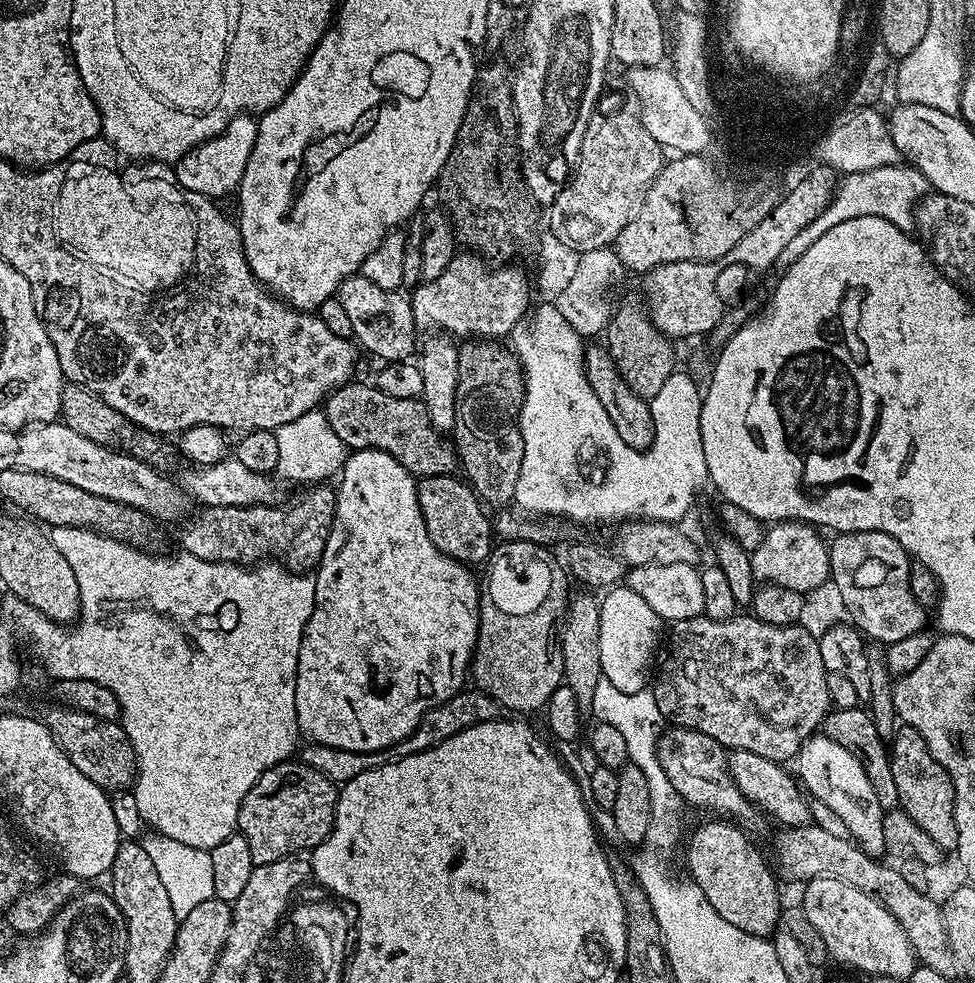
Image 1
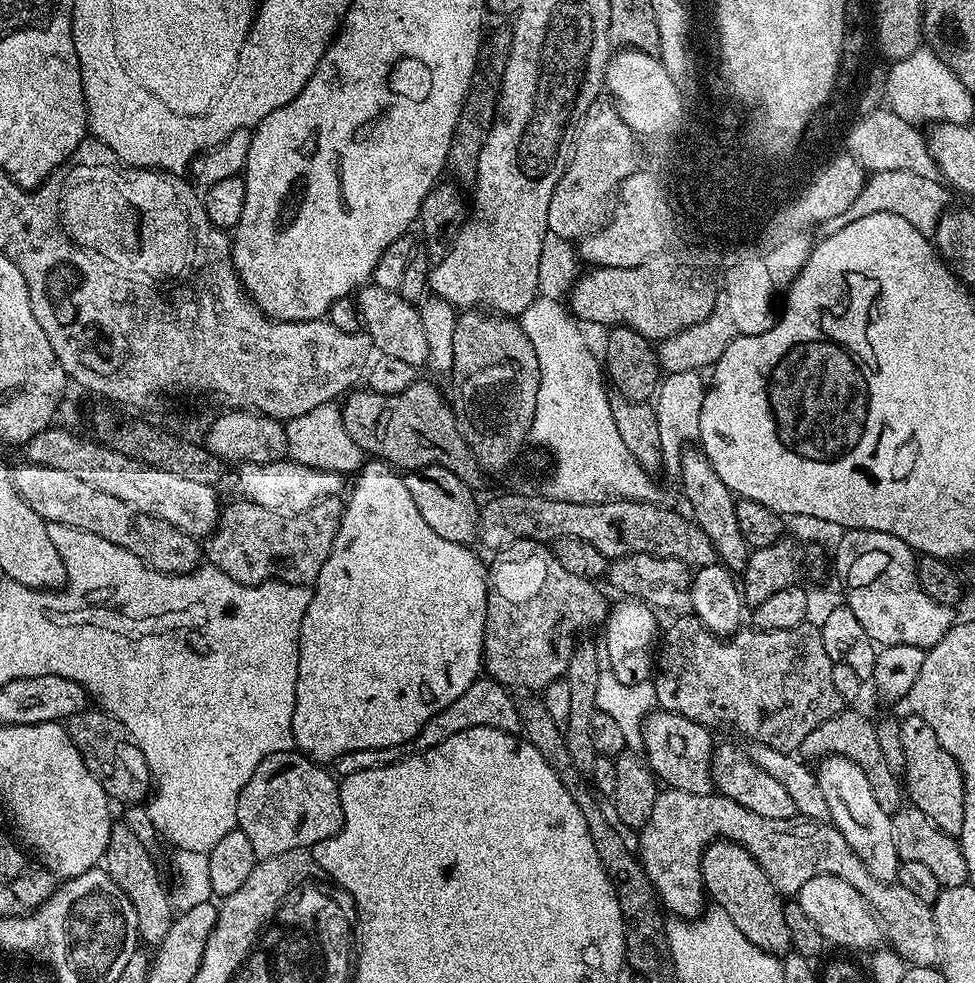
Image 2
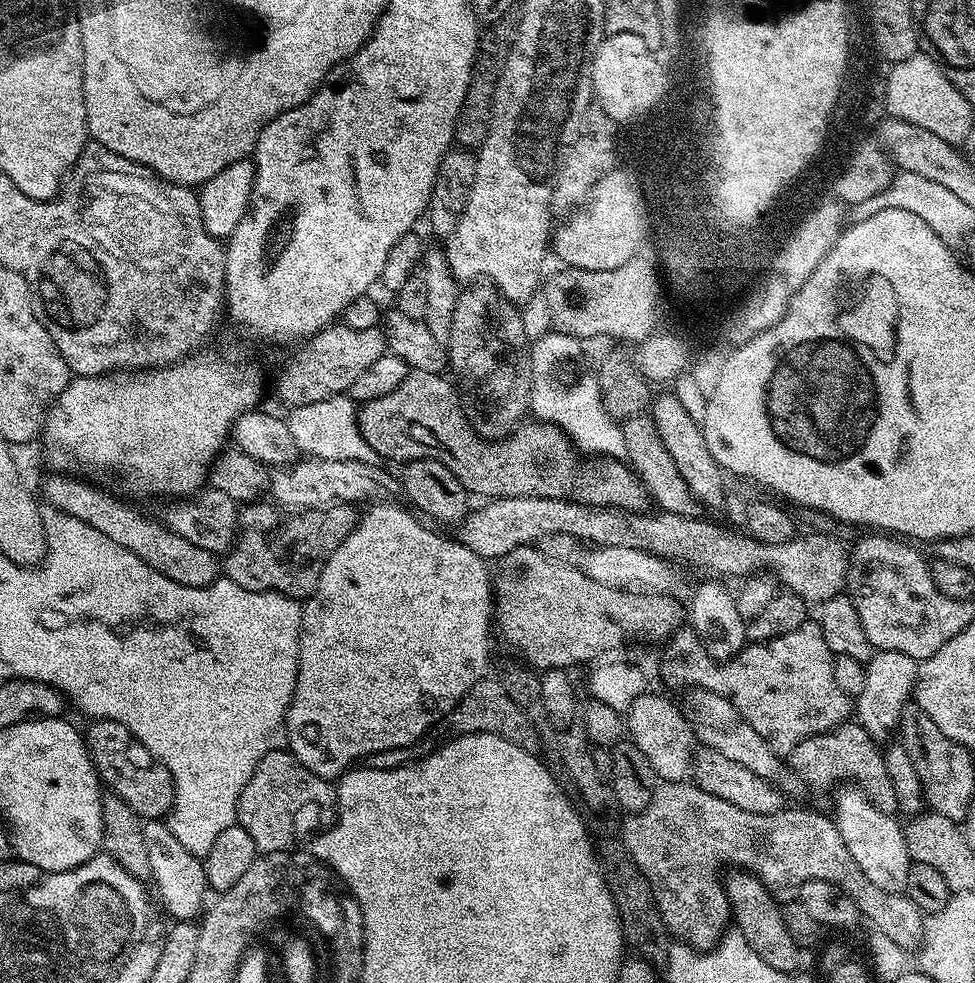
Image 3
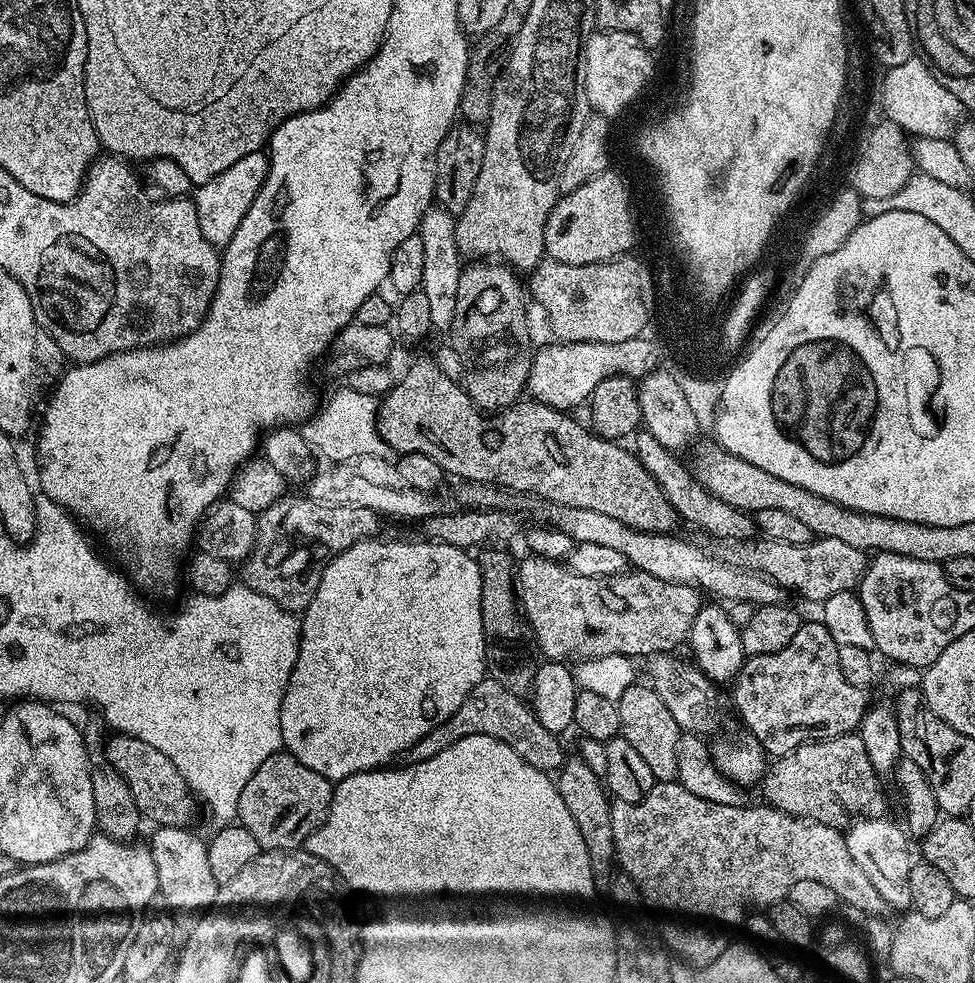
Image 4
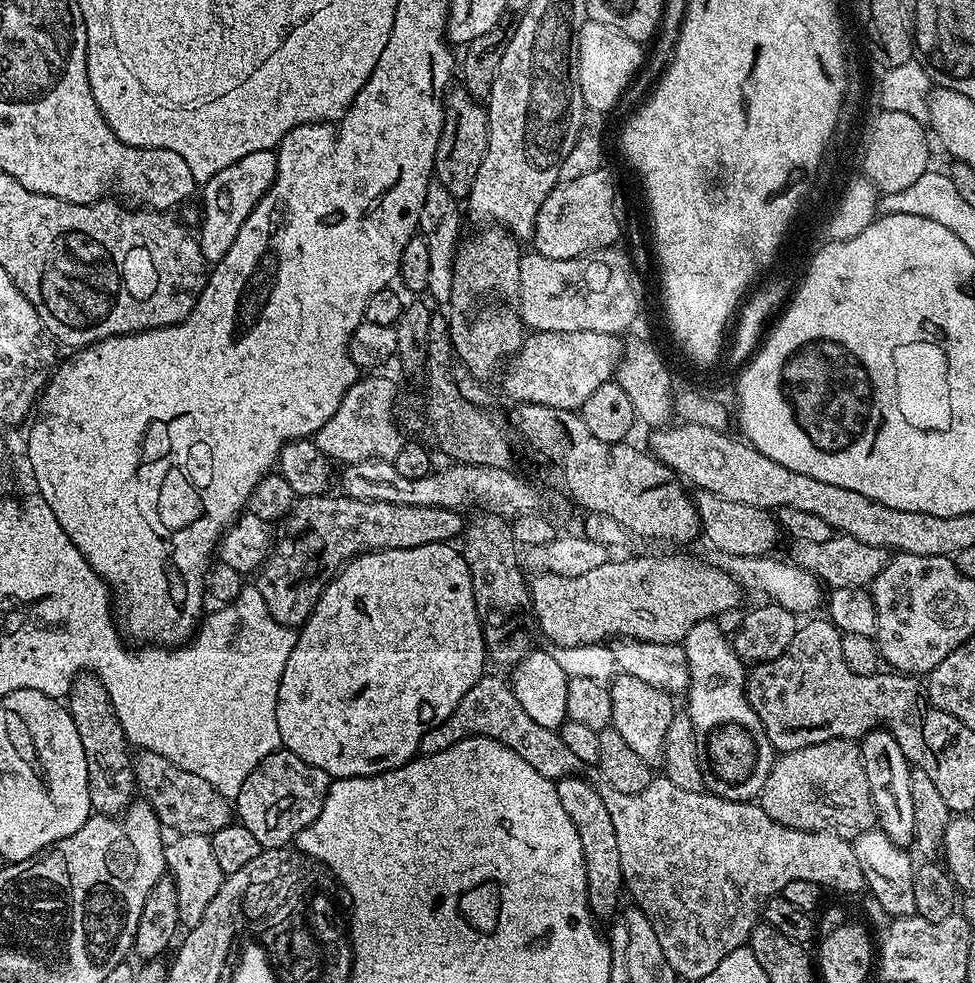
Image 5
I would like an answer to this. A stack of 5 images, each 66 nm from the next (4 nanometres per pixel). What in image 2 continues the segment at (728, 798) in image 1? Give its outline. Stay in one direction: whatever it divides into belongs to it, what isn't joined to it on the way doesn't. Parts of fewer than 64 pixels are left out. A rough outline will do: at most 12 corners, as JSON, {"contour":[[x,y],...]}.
{"contour":[[682,714],[644,718],[642,755],[661,785],[713,791],[714,739]]}

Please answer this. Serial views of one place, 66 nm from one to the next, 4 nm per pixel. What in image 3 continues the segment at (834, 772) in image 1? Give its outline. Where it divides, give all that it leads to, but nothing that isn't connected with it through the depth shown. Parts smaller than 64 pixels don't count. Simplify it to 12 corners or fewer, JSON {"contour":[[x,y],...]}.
{"contour":[[851,782],[836,828],[874,886],[903,893],[910,859],[901,821]]}

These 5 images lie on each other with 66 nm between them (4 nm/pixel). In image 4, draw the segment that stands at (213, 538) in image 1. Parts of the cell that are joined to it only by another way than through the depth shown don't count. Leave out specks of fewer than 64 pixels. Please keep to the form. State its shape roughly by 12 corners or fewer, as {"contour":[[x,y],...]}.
{"contour":[[285,495],[256,518],[243,587],[303,610],[377,513]]}

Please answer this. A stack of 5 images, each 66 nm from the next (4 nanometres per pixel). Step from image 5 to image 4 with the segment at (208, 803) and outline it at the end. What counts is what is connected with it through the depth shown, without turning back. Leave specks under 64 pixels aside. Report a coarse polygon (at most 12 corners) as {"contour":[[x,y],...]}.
{"contour":[[112,734],[106,760],[141,817],[192,824],[192,788],[162,750]]}

